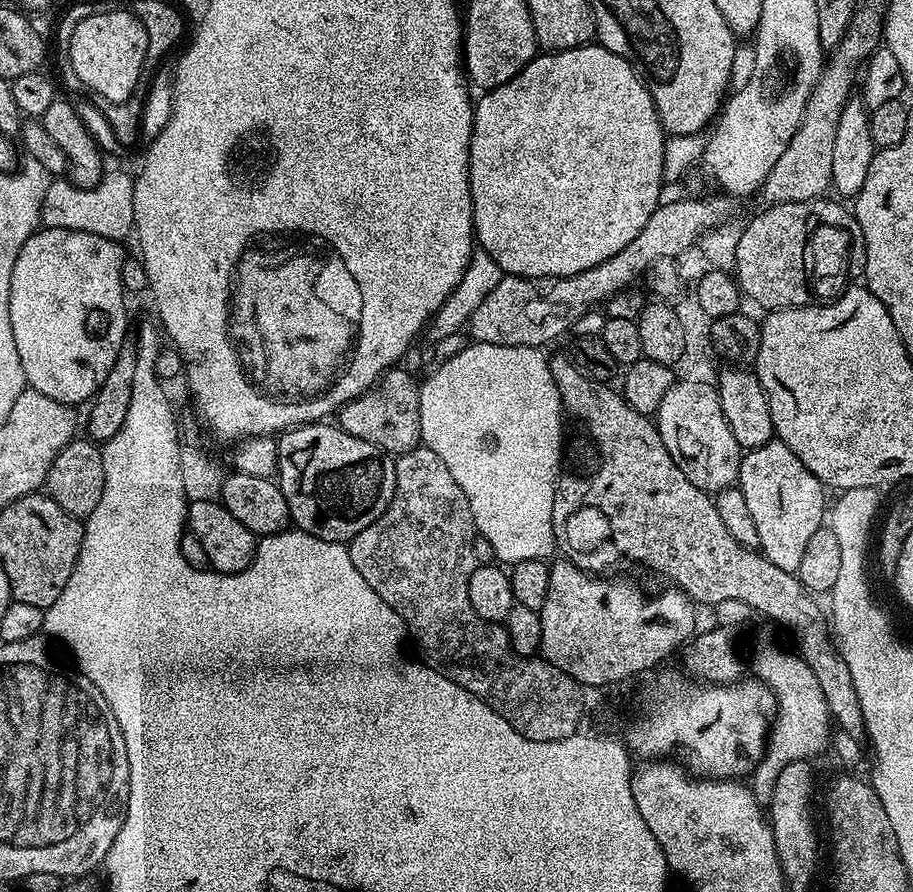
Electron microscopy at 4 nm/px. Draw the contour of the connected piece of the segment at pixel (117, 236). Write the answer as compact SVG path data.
M112 171L105 173L103 179L92 188L77 188L64 178L53 179L40 203L41 225L50 229L96 234L107 240L122 240L133 229L133 182L134 178L130 174Z

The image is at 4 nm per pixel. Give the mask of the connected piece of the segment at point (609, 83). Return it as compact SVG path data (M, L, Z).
M598 42L584 44L574 50L544 52L529 62L517 76L510 78L510 82L497 88L489 88L481 96L484 97L481 100L477 99L472 109L472 137L468 163L472 226L475 243L483 252L490 254L494 262L498 262L501 273L526 278L582 274L606 262L606 258L614 258L614 254L626 250L626 246L630 246L630 242L634 242L634 238L642 234L642 226L650 222L650 214L654 214L654 210L662 202L662 189L665 185L662 178L662 154L666 133L660 125L648 87L632 64L626 62L626 58L606 50Z

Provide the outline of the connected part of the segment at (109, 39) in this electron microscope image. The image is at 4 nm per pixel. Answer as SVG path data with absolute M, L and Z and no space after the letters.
M102 10L79 22L69 38L66 49L72 72L92 92L97 92L108 104L126 102L136 92L140 72L144 69L148 31L138 22L135 12Z

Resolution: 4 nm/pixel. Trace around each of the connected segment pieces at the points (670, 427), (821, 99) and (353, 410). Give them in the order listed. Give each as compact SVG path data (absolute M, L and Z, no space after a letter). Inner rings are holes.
M677 379L670 390L666 390L666 398L662 398L662 406L658 406L654 423L666 450L670 450L670 458L674 458L678 470L682 470L698 490L715 494L739 481L742 450L738 442L734 442L734 434L730 434L716 384Z
M857 7L850 18L850 24L842 42L831 49L826 63L802 114L799 130L790 138L790 146L782 150L782 158L774 162L774 170L764 179L763 203L806 202L819 200L832 187L834 170L834 137L838 131L838 118L842 118L842 106L853 95L852 87L857 87L858 73L868 57L881 47L884 35L885 17L879 8Z
M393 366L387 380L376 385L375 392L354 398L339 409L339 416L338 426L346 434L354 434L354 438L362 438L362 442L370 442L393 457L400 456L421 443L420 384L404 366Z

